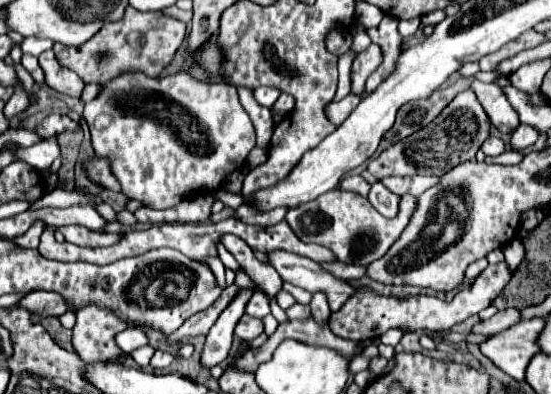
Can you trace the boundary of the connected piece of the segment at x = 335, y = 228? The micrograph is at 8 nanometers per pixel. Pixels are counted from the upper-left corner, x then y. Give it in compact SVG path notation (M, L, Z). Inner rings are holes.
M333 189L305 205L289 209L285 215L285 221L303 243L323 245L331 249L335 257L343 263L369 265L371 261L383 257L387 249L399 239L409 219L413 217L415 209L417 209L417 197L403 195L399 215L395 215L395 219L387 219L365 197Z

